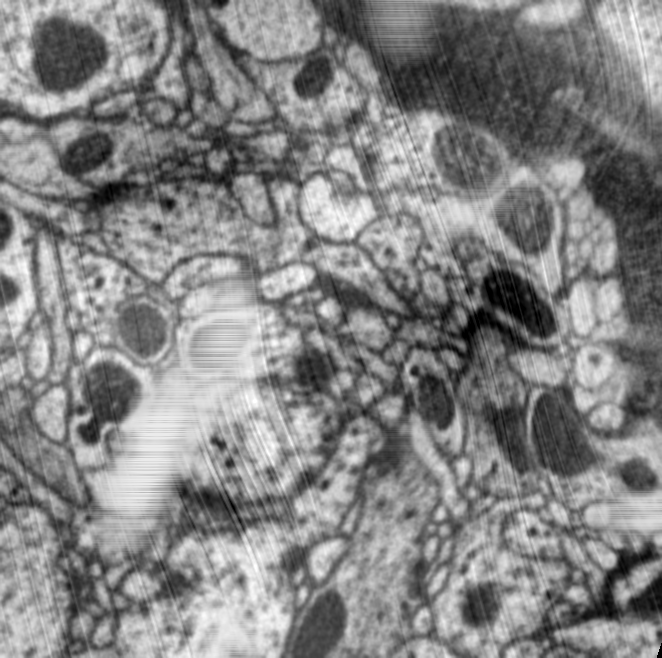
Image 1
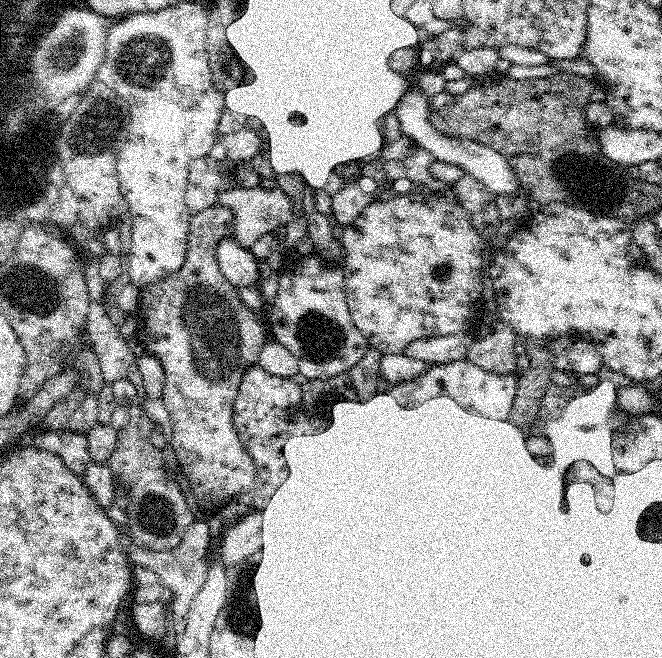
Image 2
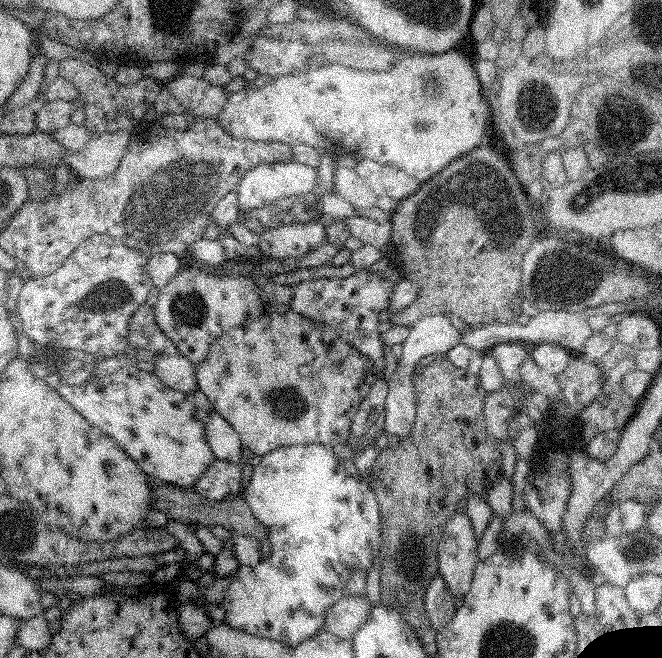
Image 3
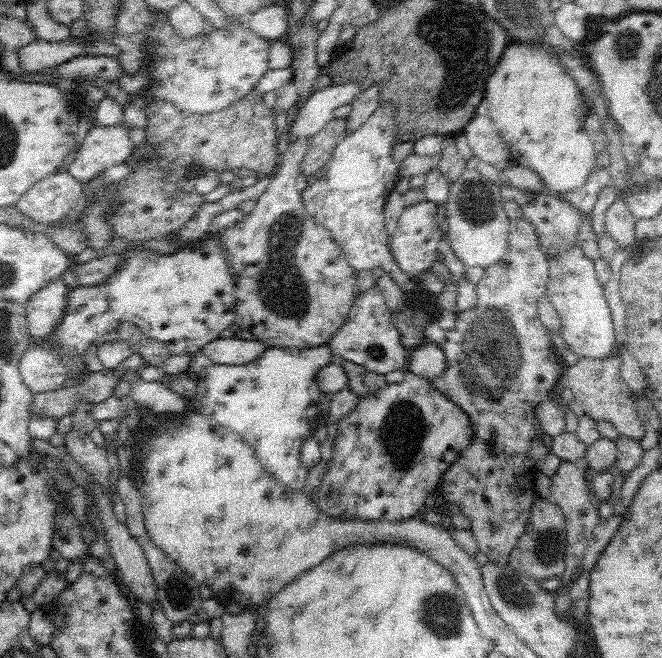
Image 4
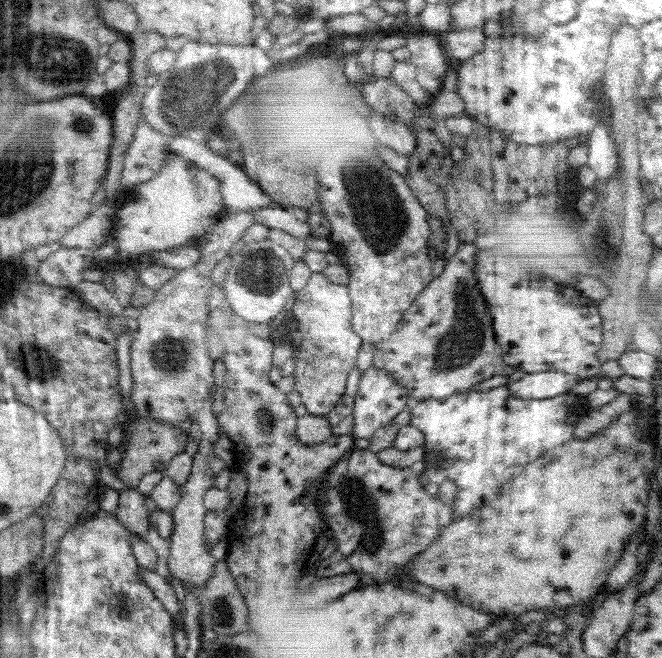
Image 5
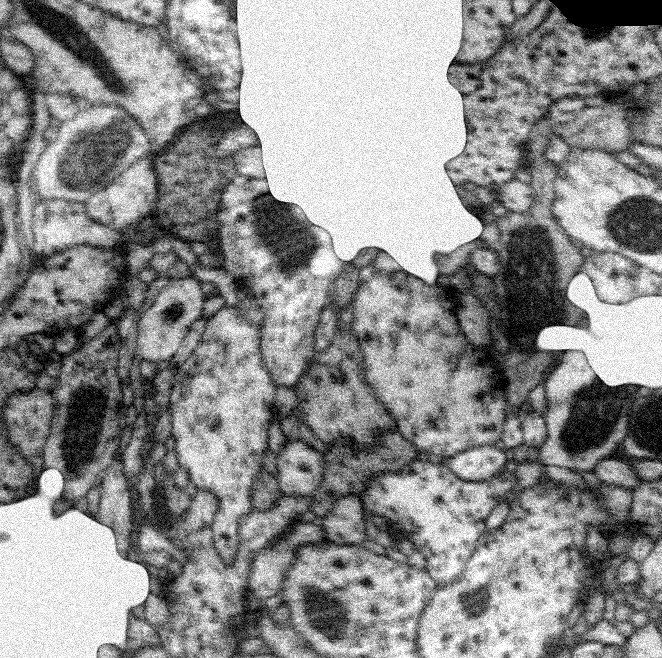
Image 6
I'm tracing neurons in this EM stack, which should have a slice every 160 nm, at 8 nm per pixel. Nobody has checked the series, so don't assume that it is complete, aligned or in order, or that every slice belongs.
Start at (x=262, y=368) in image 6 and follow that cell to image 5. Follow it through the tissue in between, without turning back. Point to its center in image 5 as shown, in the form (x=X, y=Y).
(x=319, y=332)

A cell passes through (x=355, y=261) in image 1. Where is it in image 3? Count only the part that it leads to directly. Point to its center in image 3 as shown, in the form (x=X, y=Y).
(x=163, y=194)

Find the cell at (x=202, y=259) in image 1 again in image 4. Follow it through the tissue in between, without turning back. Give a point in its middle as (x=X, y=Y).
(x=392, y=449)

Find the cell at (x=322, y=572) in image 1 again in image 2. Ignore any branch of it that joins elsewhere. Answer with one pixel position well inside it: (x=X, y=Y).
(x=480, y=162)

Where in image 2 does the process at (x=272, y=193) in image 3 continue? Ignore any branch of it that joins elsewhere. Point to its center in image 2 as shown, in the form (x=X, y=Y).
(x=237, y=265)

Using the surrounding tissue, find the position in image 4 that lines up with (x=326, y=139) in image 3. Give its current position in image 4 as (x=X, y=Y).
(x=518, y=185)

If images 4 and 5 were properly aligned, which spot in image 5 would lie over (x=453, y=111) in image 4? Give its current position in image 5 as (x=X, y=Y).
(x=285, y=182)

